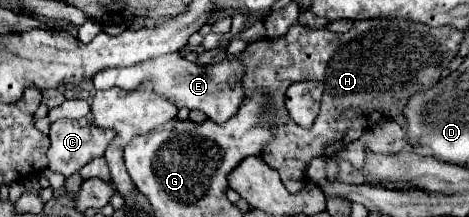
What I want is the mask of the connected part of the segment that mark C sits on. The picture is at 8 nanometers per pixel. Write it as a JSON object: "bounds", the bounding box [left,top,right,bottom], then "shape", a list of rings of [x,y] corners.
{"bounds":[47,117,113,175],"shape":[[[89,117],[83,119],[59,119],[51,125],[49,131],[49,139],[51,139],[51,147],[47,151],[47,159],[49,159],[49,169],[53,173],[61,173],[61,175],[73,175],[77,173],[83,165],[87,165],[89,161],[93,161],[95,157],[101,157],[107,149],[107,145],[113,139],[113,131],[109,129],[97,129]]]}

